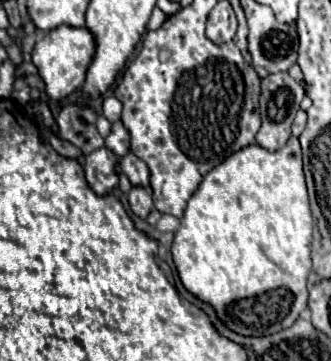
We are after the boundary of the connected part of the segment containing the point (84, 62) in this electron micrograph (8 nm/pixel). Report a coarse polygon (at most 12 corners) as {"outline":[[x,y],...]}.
{"outline":[[58,26],[32,50],[46,94],[62,100],[86,78],[94,34]]}

